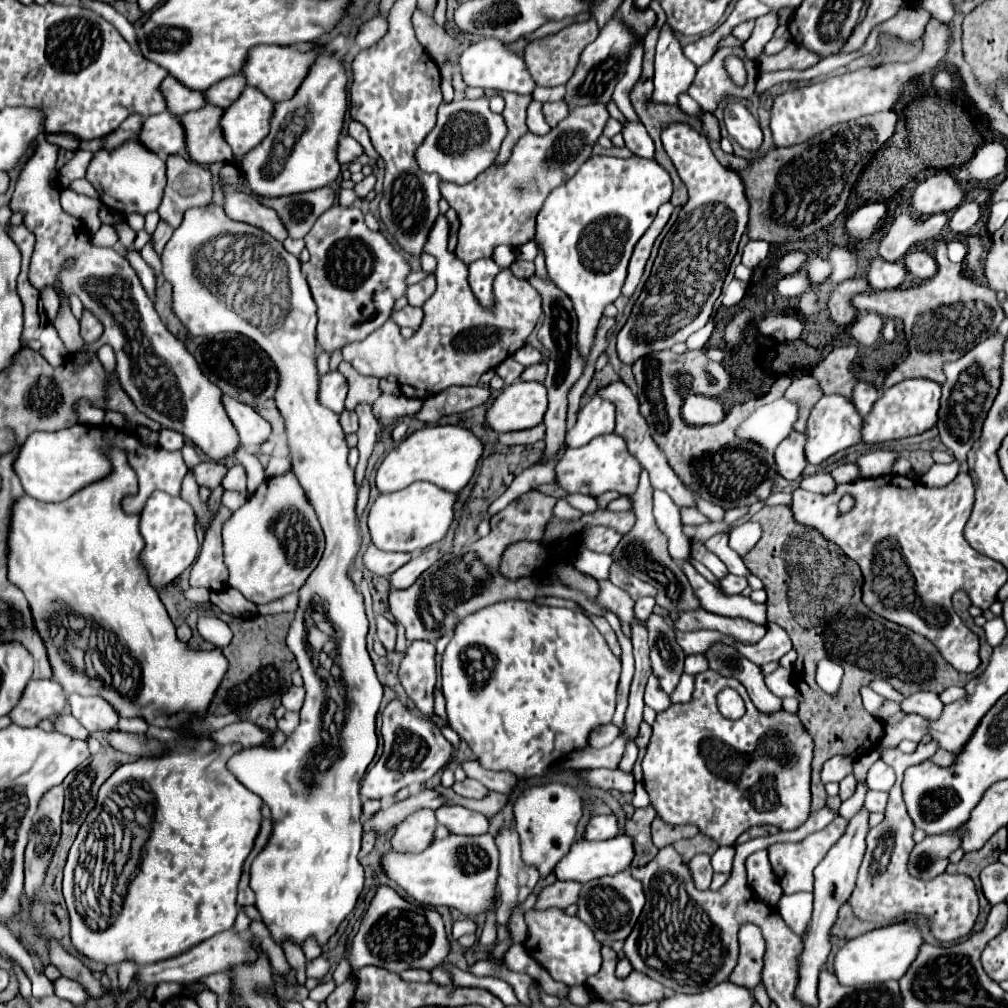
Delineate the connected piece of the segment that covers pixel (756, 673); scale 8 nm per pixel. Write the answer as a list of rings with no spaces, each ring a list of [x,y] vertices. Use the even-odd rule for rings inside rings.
[[[716,642],[712,644],[706,652],[704,652],[706,660],[708,660],[708,666],[722,674],[722,676],[732,676],[736,678],[744,688],[746,692],[750,694],[754,706],[760,710],[760,712],[774,712],[774,710],[782,710],[782,704],[780,704],[780,698],[774,696],[764,680],[762,680],[762,670],[752,664],[750,660],[746,660],[734,646],[728,646],[728,644],[722,644],[722,642]]]

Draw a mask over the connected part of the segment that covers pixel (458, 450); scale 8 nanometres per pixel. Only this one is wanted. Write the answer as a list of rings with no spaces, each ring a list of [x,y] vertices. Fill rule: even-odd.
[[[426,426],[404,438],[386,454],[376,472],[376,488],[380,494],[388,494],[402,490],[416,480],[426,480],[456,494],[472,480],[480,456],[482,442],[470,430],[462,426]]]

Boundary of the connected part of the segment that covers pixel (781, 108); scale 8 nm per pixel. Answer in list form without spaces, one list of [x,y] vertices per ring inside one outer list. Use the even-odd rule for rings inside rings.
[[[930,20],[922,40],[924,40],[924,50],[910,64],[880,64],[878,68],[862,68],[856,72],[828,78],[824,82],[818,82],[800,90],[784,92],[780,98],[776,98],[772,106],[774,144],[776,146],[802,144],[810,140],[814,134],[820,134],[826,128],[832,128],[834,124],[848,122],[866,114],[892,110],[902,94],[904,84],[922,76],[924,72],[936,70],[938,64],[944,62],[946,48],[950,42],[950,30],[946,24],[938,20]]]

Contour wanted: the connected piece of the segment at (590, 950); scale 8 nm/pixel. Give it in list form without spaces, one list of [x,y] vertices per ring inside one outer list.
[[[558,908],[546,912],[528,910],[526,924],[528,924],[526,950],[530,948],[532,958],[536,958],[554,980],[564,982],[566,986],[582,986],[590,976],[594,976],[600,970],[602,944],[594,938],[594,932],[590,932],[590,928],[586,928],[582,920],[578,920],[578,916],[566,916],[564,910]]]

